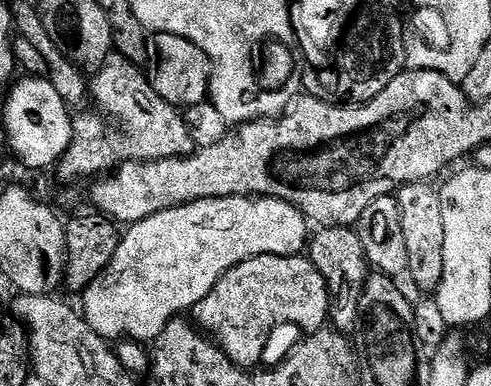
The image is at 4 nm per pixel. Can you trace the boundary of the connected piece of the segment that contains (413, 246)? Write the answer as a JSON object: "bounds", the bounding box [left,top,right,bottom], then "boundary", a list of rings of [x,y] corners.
{"bounds":[397,182,445,293],"boundary":[[[430,182],[410,183],[397,192],[401,209],[401,234],[405,237],[405,249],[409,252],[409,279],[427,293],[439,288],[445,273],[445,213],[441,213],[439,191],[431,186]]]}

